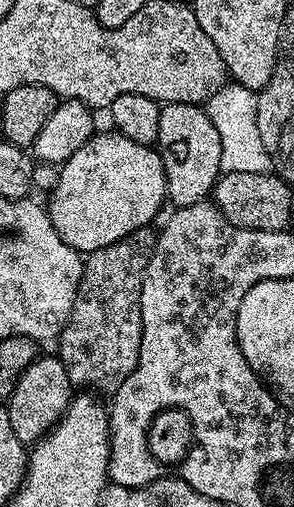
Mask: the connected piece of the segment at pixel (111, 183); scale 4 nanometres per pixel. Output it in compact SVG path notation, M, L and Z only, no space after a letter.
M95 132L93 137L59 168L56 187L48 194L52 227L75 251L83 255L96 252L108 243L145 229L167 200L164 163L157 148L136 143L123 133Z

